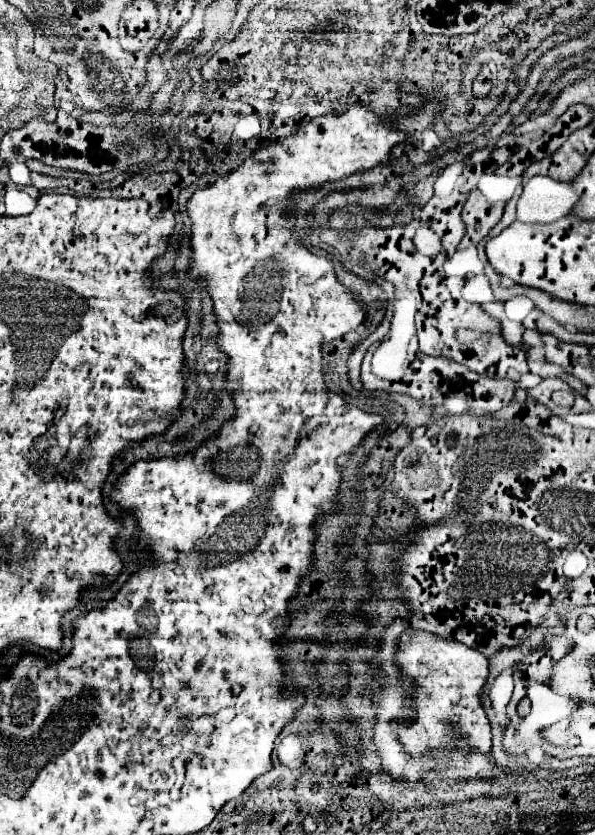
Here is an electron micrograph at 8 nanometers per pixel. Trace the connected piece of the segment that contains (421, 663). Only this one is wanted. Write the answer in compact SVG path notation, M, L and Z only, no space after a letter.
M407 629L397 643L397 649L393 653L393 663L399 669L399 683L405 689L405 705L407 717L397 717L389 721L393 733L405 747L407 757L423 759L427 753L439 749L439 747L457 747L463 755L475 751L475 753L491 753L491 729L489 719L481 709L479 703L479 691L485 683L485 677L489 673L487 669L487 657L477 651L469 649L467 645L461 645L459 641L445 641L443 637L437 637L433 633L425 633L421 629Z

